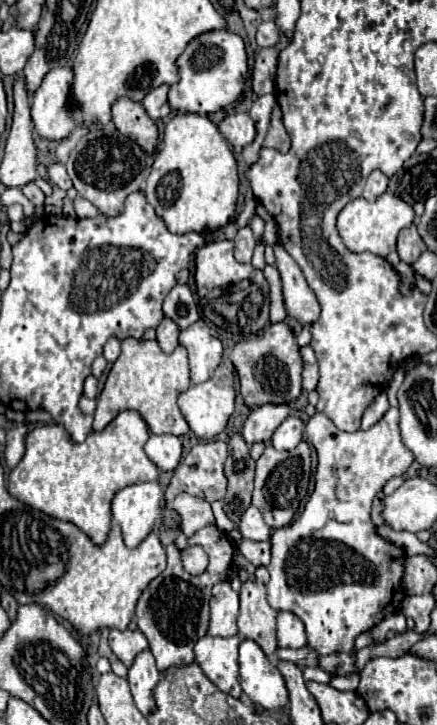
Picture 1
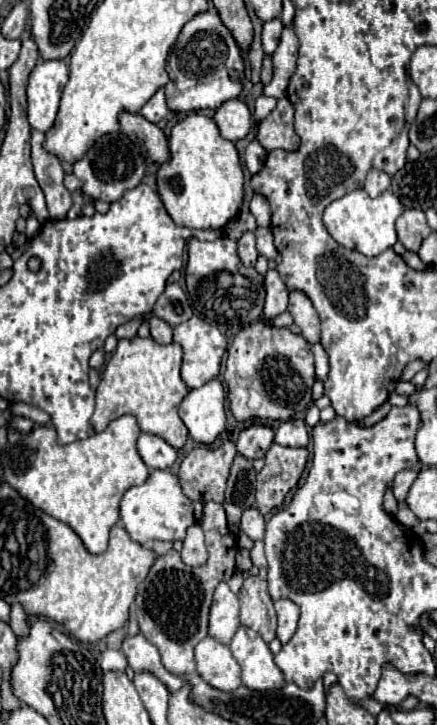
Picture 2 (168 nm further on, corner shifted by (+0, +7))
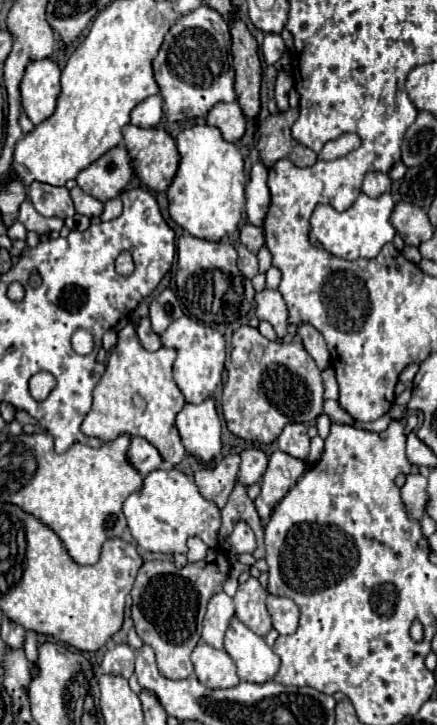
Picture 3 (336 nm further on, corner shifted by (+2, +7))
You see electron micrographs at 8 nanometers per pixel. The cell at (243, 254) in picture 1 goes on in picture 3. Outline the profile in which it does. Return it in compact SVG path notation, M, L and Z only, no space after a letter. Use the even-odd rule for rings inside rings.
M238 246L238 268L246 278L254 278L258 272L258 258L246 246Z

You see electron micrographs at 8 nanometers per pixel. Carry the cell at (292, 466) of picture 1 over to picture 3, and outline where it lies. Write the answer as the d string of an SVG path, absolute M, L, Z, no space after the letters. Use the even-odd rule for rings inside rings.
M282 450L272 452L268 460L268 468L262 476L262 492L254 500L262 520L272 514L274 506L284 498L290 486L304 474L304 470L306 466L300 458L292 458L290 454L284 454Z

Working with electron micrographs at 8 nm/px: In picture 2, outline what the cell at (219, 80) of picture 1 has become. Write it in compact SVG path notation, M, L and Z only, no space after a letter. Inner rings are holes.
M208 10L196 14L180 32L176 44L168 52L170 82L166 84L166 102L172 112L196 112L196 110L216 110L222 102L238 98L242 92L244 60L240 48L222 26L216 12Z

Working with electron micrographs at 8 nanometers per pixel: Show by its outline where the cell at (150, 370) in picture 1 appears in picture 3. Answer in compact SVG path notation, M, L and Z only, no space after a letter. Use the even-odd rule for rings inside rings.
M128 322L118 332L118 342L110 350L106 372L94 388L94 404L82 422L82 432L86 436L96 436L102 442L114 440L120 434L142 436L158 448L166 464L178 464L186 448L176 430L174 418L186 404L182 390L176 386L172 376L172 364L176 360L176 350L160 348L156 352L144 350L136 338L132 322Z

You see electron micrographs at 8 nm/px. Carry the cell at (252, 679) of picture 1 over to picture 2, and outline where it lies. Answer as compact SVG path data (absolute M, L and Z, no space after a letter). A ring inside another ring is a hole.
M240 626L230 642L232 656L242 668L242 684L250 690L274 690L284 686L284 674L274 662L268 644L248 626Z

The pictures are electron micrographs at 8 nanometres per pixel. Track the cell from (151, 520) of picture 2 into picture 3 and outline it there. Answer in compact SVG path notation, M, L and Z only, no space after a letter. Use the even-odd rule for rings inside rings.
M176 468L150 472L144 478L144 486L126 498L124 516L138 546L150 552L186 554L186 540L190 536L202 538L210 548L224 548L224 540L218 534L220 510L214 502L204 500L196 484Z

